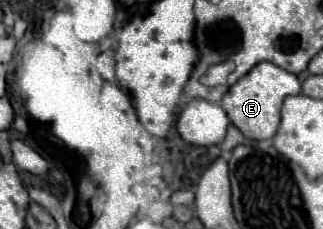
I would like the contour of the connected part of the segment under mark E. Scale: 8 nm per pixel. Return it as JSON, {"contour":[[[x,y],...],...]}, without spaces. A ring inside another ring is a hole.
{"contour":[[[259,62],[253,66],[239,82],[235,82],[221,100],[229,120],[243,132],[249,140],[269,140],[275,136],[281,122],[281,106],[285,96],[301,94],[301,82],[295,74],[271,64]]]}

